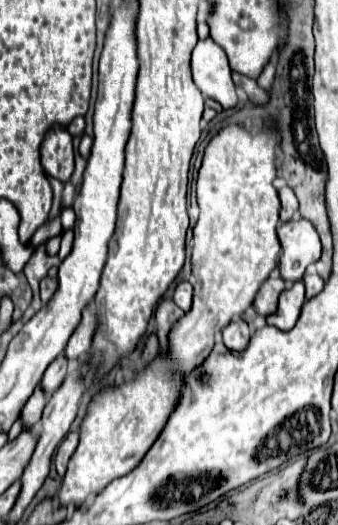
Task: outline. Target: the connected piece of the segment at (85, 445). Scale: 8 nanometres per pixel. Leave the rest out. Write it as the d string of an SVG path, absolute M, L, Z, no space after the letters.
M230 125L222 129L204 151L204 161L198 173L199 219L193 229L192 276L194 276L194 297L192 309L184 313L168 333L166 353L158 353L156 359L142 371L136 371L132 379L120 385L102 387L88 403L86 417L80 425L80 443L70 457L64 485L58 495L62 505L82 505L90 495L100 493L110 481L130 473L154 445L160 431L164 429L170 413L182 399L186 377L206 361L214 347L214 335L224 329L230 319L240 317L254 301L260 283L278 267L280 241L276 237L280 199L272 185L276 177L274 149L280 145L280 135L272 129L252 135L246 127Z

